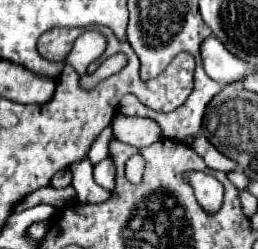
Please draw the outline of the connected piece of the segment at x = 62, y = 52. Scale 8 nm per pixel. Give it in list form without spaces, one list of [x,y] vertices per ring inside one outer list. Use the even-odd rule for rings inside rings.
[[[54,28],[50,32],[46,32],[42,38],[38,40],[38,52],[44,58],[51,61],[64,61],[64,58],[72,49],[74,40],[80,36],[80,28]]]

